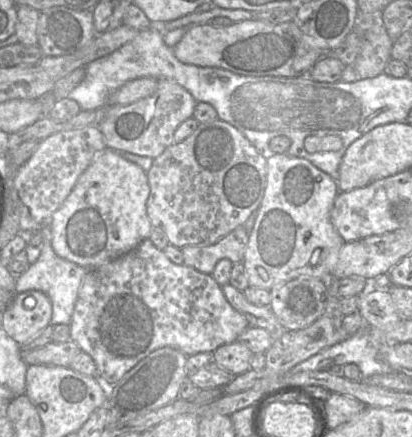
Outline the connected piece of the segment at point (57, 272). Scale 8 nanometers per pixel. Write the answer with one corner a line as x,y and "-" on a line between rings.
50,240
42,242
41,253
37,261
31,264
28,269
19,276
16,276
16,292
22,293
27,290
38,290
48,296
52,303
51,324
70,325
74,312
78,290
82,279
89,269
69,260
59,257
52,248

